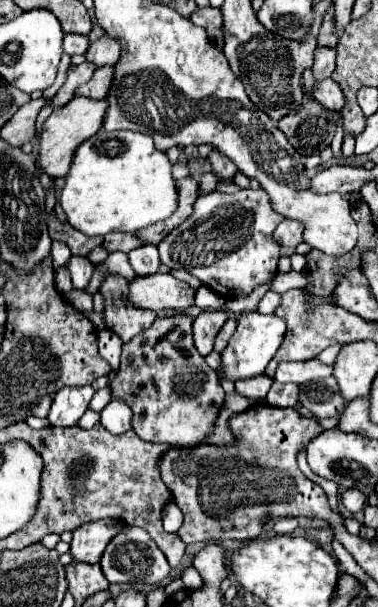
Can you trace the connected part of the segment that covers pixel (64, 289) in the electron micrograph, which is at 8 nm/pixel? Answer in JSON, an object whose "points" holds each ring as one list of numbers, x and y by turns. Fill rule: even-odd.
{"points":[[67,267,57,269,57,273,55,273,55,286,62,293,68,293,71,289,73,289,73,285,71,285,71,277,69,277]]}

